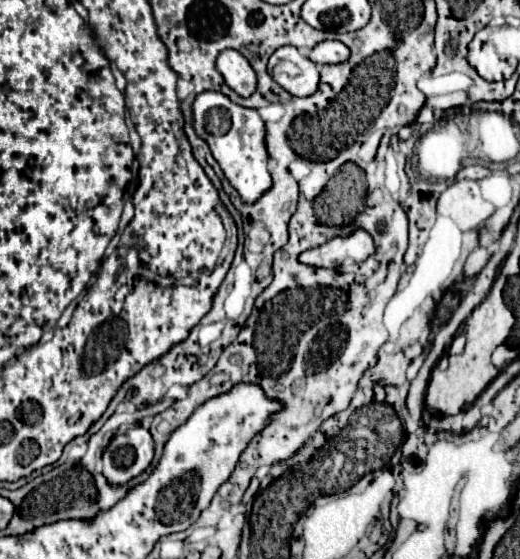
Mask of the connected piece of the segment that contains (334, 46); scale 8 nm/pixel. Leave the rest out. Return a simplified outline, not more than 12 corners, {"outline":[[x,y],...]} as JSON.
{"outline":[[341,41],[319,43],[311,53],[319,65],[349,59],[349,47]]}

